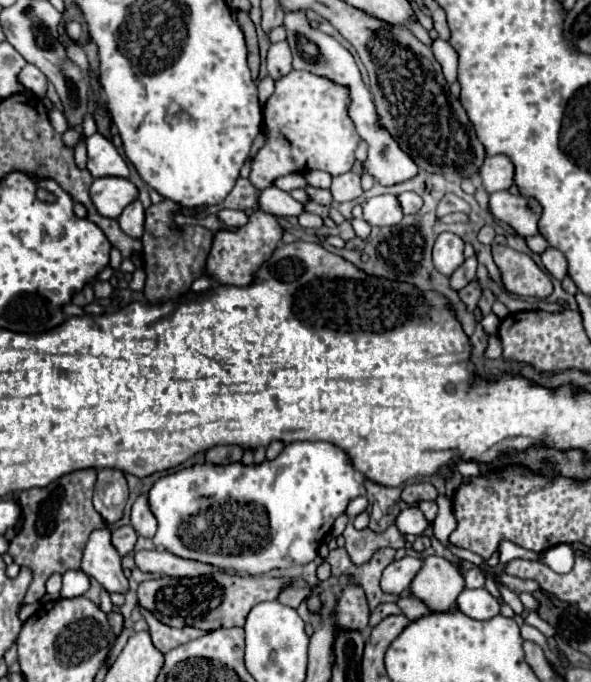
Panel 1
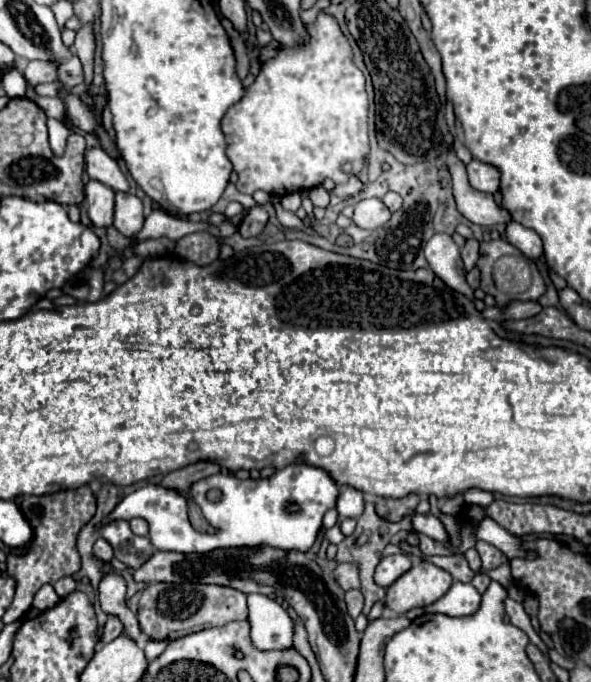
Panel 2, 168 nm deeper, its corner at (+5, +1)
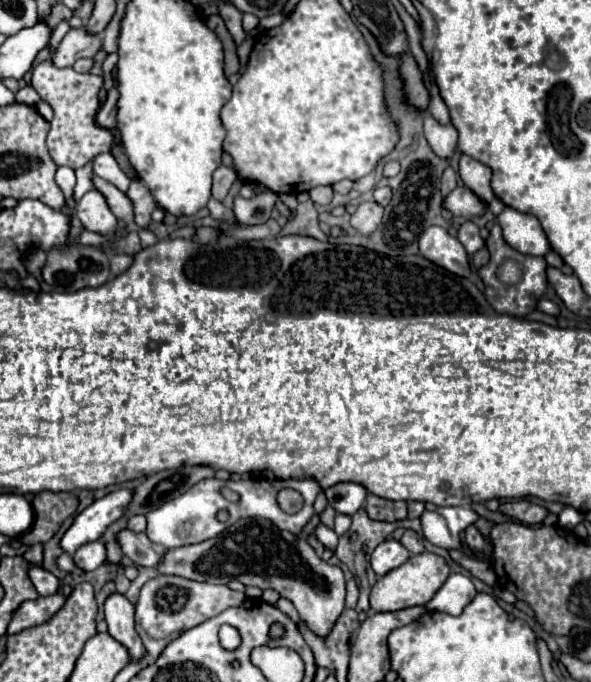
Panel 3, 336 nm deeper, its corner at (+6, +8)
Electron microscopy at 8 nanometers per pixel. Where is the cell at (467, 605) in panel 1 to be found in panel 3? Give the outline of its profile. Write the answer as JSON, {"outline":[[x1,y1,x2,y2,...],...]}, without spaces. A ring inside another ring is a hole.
{"outline":[[452,573,438,593,426,603,430,611,444,611,450,615,460,615,462,609,476,597,476,587,470,577,462,573]]}

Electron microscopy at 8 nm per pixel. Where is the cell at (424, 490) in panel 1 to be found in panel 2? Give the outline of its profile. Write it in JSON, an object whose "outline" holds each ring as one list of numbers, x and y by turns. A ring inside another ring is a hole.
{"outline":[[409,494,403,498,377,498,377,514,385,520,401,520,403,516,409,516,415,512,415,506,419,504,417,494]]}

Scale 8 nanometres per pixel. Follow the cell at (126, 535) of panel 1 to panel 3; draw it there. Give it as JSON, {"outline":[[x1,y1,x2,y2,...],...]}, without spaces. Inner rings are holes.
{"outline":[[100,541,82,545,72,559,82,571,94,571,104,563,104,545,100,545]]}

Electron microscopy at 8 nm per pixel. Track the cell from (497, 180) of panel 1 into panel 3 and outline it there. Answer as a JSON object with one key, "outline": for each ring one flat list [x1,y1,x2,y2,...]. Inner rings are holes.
{"outline":[[462,155,460,157,460,179,462,183,484,203,490,203,494,199,494,193,490,189,490,179,492,179,492,171,482,165,480,161,468,157,468,155]]}

